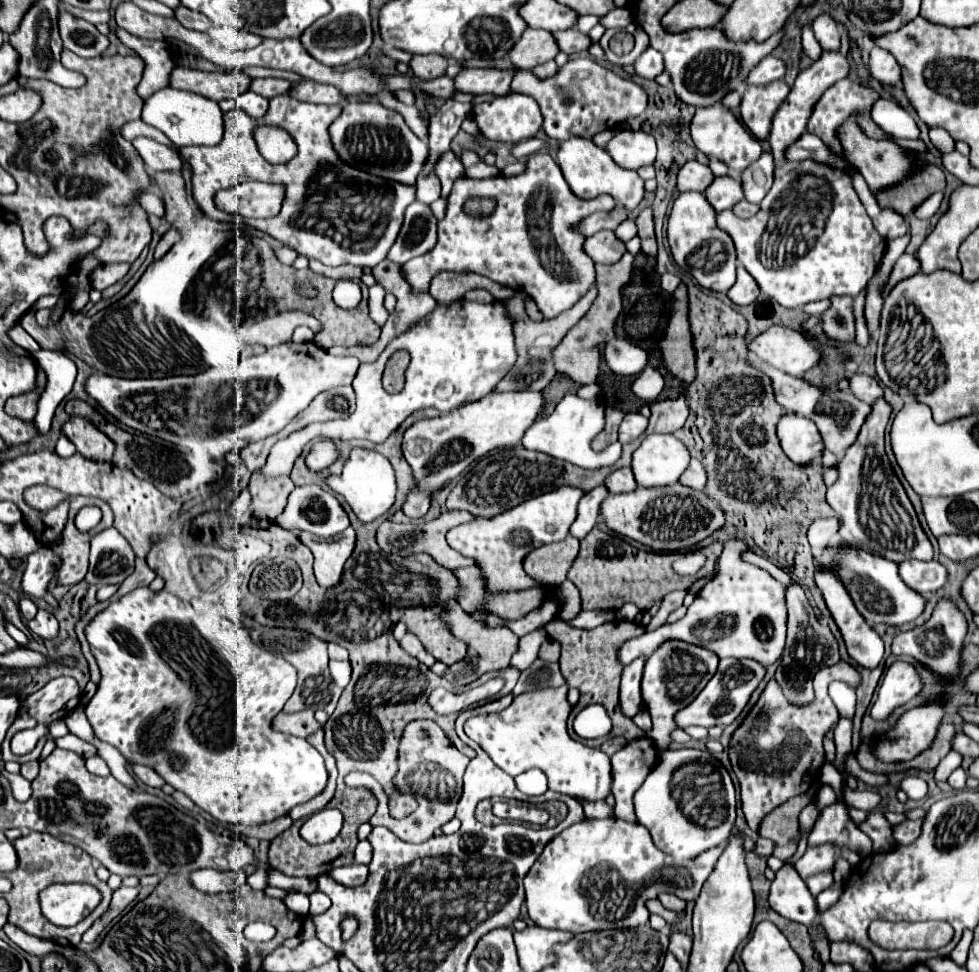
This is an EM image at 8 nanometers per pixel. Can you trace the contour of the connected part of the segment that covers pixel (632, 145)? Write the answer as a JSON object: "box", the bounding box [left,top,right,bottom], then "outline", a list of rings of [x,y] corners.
{"box":[607,131,657,169],"outline":[[[619,131],[607,145],[609,155],[625,169],[639,169],[643,165],[653,165],[657,147],[655,137],[645,131]]]}

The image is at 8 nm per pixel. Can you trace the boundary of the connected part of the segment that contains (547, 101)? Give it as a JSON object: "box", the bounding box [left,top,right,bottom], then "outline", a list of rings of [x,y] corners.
{"box":[511,59,649,141],"outline":[[[573,59],[565,67],[559,67],[555,77],[545,81],[539,81],[531,71],[519,69],[513,77],[511,89],[515,93],[531,95],[539,103],[545,117],[543,131],[555,141],[565,141],[573,135],[585,135],[591,139],[605,129],[615,129],[639,117],[647,109],[649,101],[647,91],[639,83],[599,65],[593,59]]]}

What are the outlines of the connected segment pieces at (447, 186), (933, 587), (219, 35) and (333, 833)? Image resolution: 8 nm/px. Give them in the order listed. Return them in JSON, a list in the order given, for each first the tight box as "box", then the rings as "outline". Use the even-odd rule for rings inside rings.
[{"box":[435,151,465,199],"outline":[[[447,151],[447,153],[441,155],[439,161],[435,163],[435,173],[439,175],[441,185],[443,185],[441,197],[447,199],[447,197],[449,197],[449,191],[451,191],[451,187],[453,187],[453,181],[465,175],[465,167],[461,165],[459,157],[457,157],[453,151]]]},{"box":[899,561,947,599],"outline":[[[903,561],[899,563],[901,579],[927,599],[947,583],[947,569],[939,561]]]},{"box":[209,27,263,51],"outline":[[[213,27],[213,31],[209,31],[209,35],[223,47],[233,49],[233,51],[243,51],[243,49],[253,49],[257,47],[263,37],[245,31],[245,29],[229,29],[229,27]]]},{"box":[303,809,343,845],"outline":[[[323,809],[311,815],[303,825],[303,839],[309,845],[329,843],[331,837],[337,837],[343,825],[343,815],[337,809]]]}]

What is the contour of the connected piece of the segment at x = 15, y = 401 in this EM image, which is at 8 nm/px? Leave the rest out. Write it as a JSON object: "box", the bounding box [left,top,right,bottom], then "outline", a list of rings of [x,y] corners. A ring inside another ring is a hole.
{"box":[5,369,45,421],"outline":[[[39,369],[39,375],[37,375],[37,389],[35,391],[29,391],[25,395],[17,395],[17,397],[11,397],[7,399],[5,403],[5,411],[13,417],[19,417],[23,421],[31,421],[37,413],[37,399],[39,399],[39,393],[43,391],[45,387],[45,373]]]}

